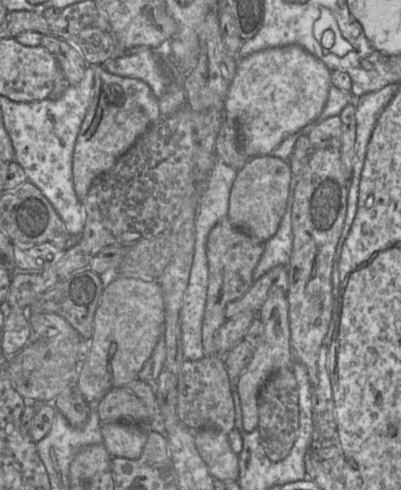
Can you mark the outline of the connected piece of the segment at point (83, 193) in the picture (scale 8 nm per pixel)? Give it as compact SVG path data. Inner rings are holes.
M103 65L94 66L93 98L81 124L74 146L72 160L74 191L81 202L87 196L94 180L104 172L110 170L117 159L161 117L158 99L153 95L145 82L136 78L111 74Z

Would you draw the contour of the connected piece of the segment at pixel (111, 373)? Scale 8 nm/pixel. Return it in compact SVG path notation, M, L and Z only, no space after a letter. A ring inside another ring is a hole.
M117 276L104 287L94 315L89 355L80 365L76 377L78 387L88 403L99 402L113 388L120 388L137 378L139 371L150 359L157 342L163 337L164 321L163 293L157 281Z

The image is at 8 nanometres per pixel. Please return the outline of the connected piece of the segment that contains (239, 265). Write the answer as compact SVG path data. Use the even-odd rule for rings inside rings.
M229 217L217 222L208 234L208 288L202 322L202 345L205 356L216 354L215 335L226 322L226 306L240 299L252 286L253 271L263 255L266 241L259 241L231 224Z

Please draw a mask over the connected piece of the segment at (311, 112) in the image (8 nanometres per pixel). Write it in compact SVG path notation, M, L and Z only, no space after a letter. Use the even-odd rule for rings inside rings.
M298 45L267 48L238 59L236 74L225 99L225 115L237 124L243 153L249 159L270 155L287 136L318 118L327 102L331 84L331 70Z

